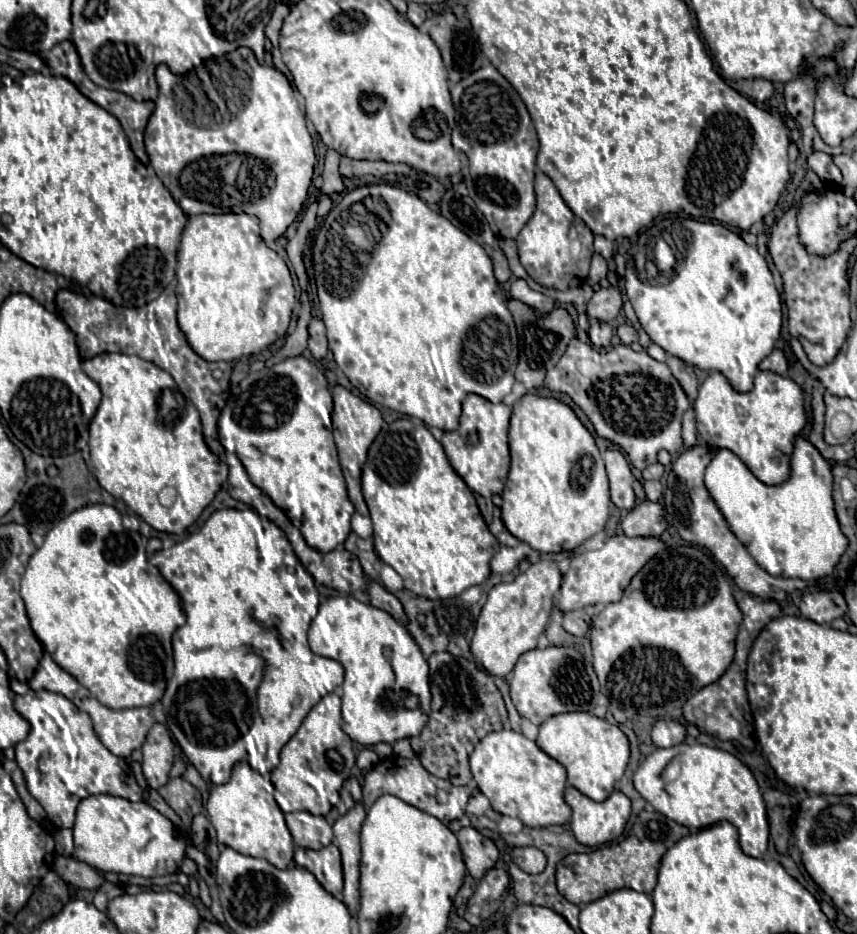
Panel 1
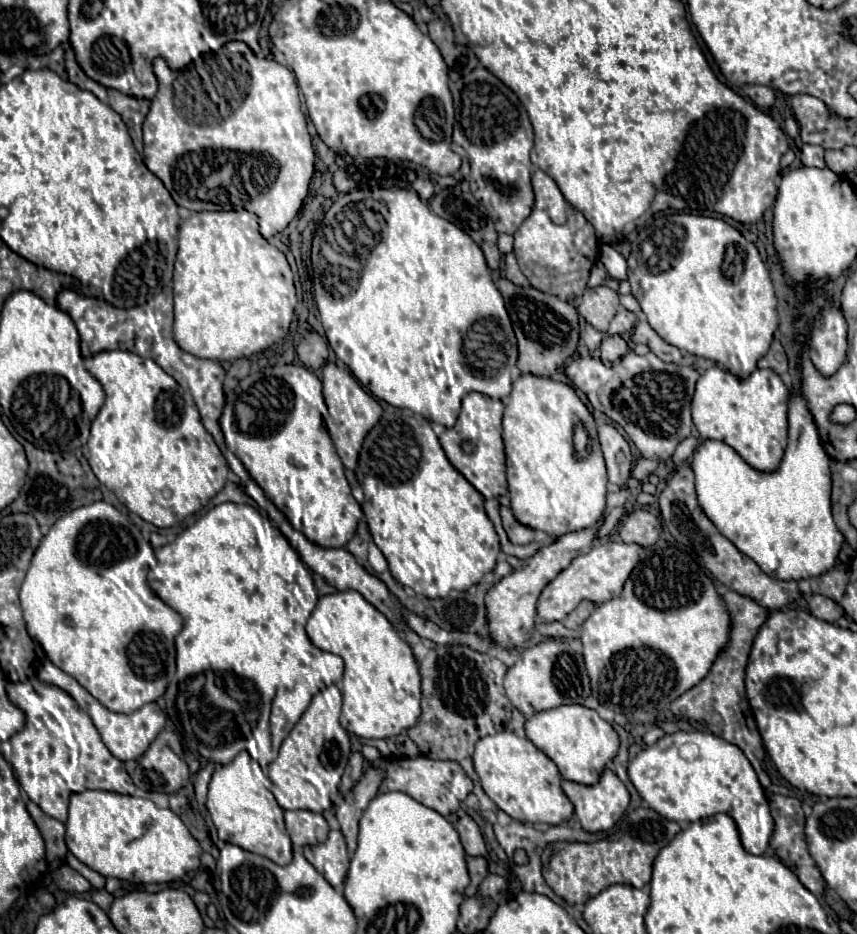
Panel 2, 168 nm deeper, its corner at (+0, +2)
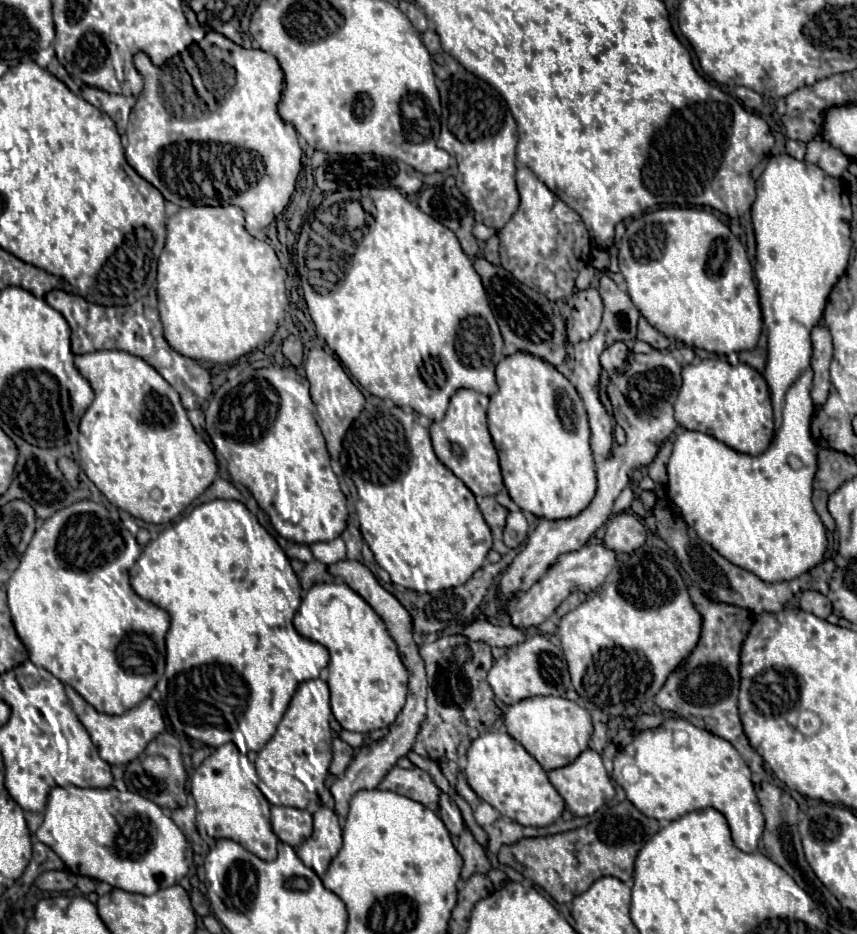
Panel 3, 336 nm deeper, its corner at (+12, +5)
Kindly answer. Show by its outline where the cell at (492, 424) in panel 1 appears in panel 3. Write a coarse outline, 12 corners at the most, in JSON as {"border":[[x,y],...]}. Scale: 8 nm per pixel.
{"border":[[462,388],[430,424],[436,456],[474,492],[504,488],[489,397]]}

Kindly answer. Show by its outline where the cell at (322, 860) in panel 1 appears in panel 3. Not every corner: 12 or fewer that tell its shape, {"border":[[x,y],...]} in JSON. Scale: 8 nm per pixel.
{"border":[[328,806],[314,812],[314,832],[296,854],[322,876],[340,850],[342,828]]}

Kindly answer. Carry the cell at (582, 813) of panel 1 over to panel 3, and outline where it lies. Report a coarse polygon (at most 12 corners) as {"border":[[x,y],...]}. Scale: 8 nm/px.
{"border":[[586,748],[550,770],[570,812],[590,816],[614,798],[602,756]]}

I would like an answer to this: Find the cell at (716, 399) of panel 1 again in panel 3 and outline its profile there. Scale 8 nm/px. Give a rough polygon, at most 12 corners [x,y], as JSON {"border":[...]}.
{"border":[[748,364],[682,370],[674,416],[744,454],[774,436],[768,384]]}

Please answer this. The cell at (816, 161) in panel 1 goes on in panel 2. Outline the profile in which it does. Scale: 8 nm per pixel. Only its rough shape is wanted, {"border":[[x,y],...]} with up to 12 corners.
{"border":[[820,145],[802,147],[806,167],[824,169],[824,149]]}

